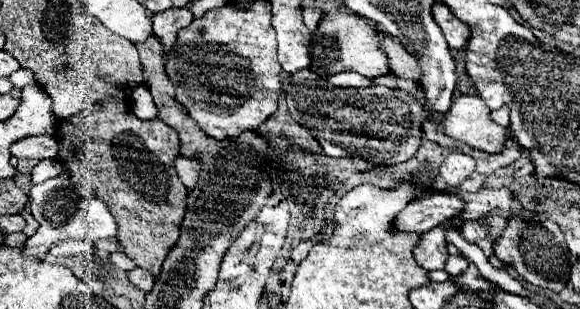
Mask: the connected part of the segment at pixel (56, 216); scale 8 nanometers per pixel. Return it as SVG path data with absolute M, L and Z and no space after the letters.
M62 173L58 177L52 177L44 183L32 185L30 189L30 211L34 219L40 223L36 235L28 237L28 241L22 247L24 257L42 259L50 251L54 243L66 241L66 239L84 239L84 241L98 241L106 237L116 237L116 221L110 215L108 207L88 189L82 185L76 185L70 181L70 175Z

